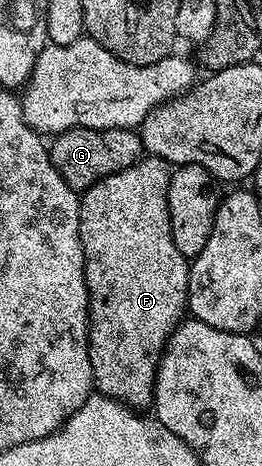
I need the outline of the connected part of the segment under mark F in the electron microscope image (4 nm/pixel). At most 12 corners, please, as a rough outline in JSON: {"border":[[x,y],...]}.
{"border":[[143,157],[78,204],[94,386],[153,404],[188,311],[171,174]]}

